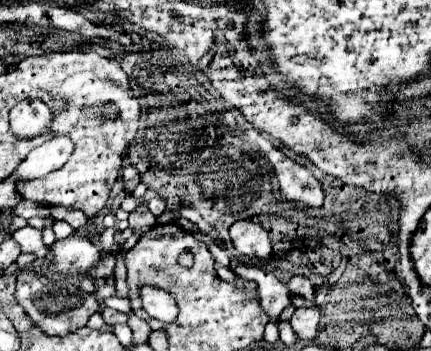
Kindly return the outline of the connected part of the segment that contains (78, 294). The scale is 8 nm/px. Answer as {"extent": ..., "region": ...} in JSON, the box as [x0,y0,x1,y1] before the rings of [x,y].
{"extent":[16,269,98,335],"region":[[[18,269],[16,271],[16,301],[24,307],[32,323],[40,327],[46,335],[66,335],[86,325],[88,317],[98,311],[96,299],[82,291],[78,283],[72,277],[52,277],[52,275],[40,275],[32,269]]]}

